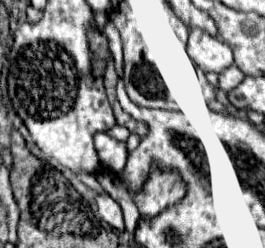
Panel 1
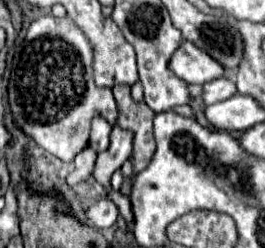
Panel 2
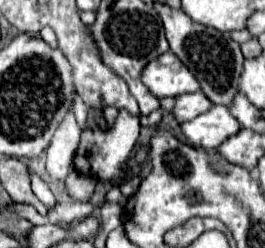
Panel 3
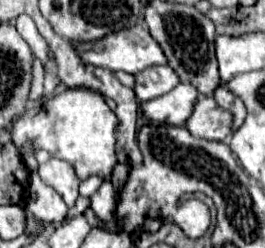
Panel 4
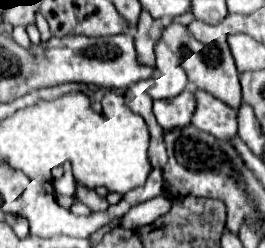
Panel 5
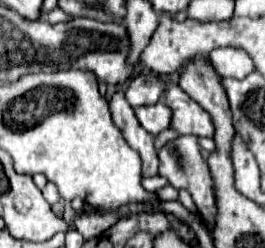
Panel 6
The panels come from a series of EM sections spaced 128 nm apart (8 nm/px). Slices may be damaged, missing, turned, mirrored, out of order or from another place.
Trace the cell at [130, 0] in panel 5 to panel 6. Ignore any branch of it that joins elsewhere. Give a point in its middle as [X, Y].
[141, 22]

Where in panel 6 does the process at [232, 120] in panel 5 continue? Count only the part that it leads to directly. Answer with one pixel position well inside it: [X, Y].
[190, 119]

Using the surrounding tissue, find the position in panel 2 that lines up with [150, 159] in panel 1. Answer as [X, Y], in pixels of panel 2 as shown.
[156, 166]

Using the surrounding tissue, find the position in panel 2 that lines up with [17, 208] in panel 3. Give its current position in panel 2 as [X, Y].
[24, 193]

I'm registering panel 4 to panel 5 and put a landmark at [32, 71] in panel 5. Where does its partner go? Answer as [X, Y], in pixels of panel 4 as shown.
[31, 61]

